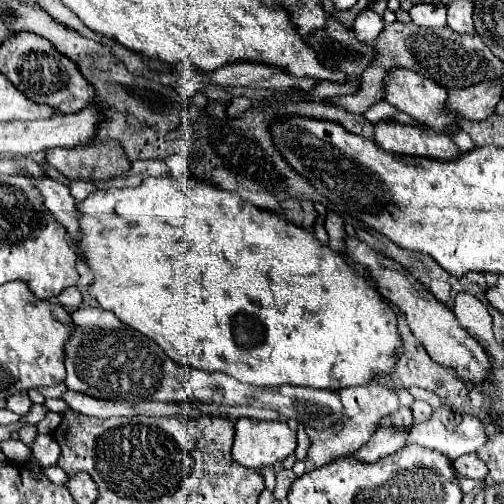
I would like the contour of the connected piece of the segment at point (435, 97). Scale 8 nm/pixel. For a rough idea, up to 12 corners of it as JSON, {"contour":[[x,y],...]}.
{"contour":[[388,69],[386,101],[436,131],[456,121],[448,91],[428,77]]}

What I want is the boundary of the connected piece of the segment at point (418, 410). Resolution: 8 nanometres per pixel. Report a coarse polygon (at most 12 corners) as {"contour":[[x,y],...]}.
{"contour":[[414,401],[414,423],[430,419],[432,407],[426,401]]}

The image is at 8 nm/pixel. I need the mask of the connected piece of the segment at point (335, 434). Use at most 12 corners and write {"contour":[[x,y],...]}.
{"contour":[[382,385],[342,389],[344,421],[316,433],[310,467],[352,455],[380,419],[398,411],[396,391]]}

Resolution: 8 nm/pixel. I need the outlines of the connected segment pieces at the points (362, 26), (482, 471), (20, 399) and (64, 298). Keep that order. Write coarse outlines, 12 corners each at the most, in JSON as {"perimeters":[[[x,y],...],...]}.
{"perimeters":[[[370,7],[354,21],[358,41],[372,45],[384,29],[382,15]],[[468,453],[454,461],[456,471],[474,481],[488,475],[486,463]],[[26,391],[6,399],[6,409],[28,413],[30,403]],[[68,287],[58,295],[64,307],[78,307],[82,293],[78,287]]]}

